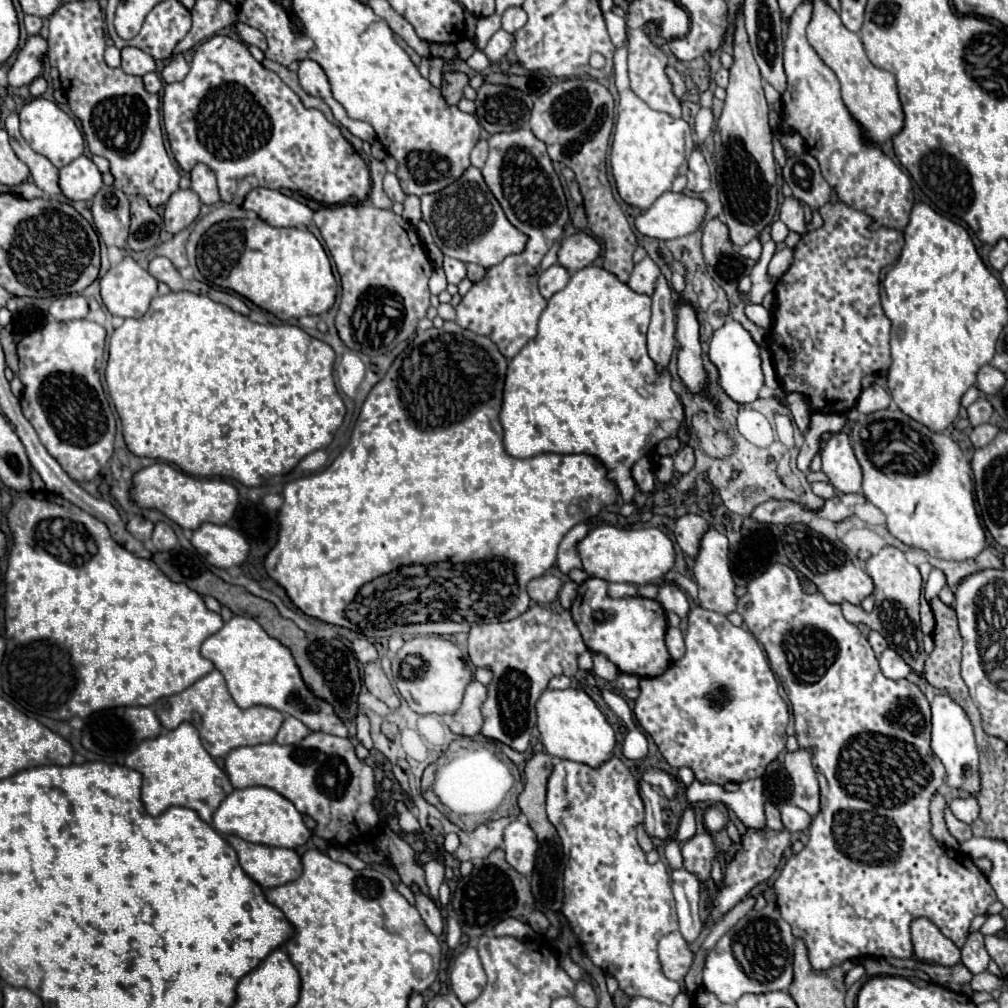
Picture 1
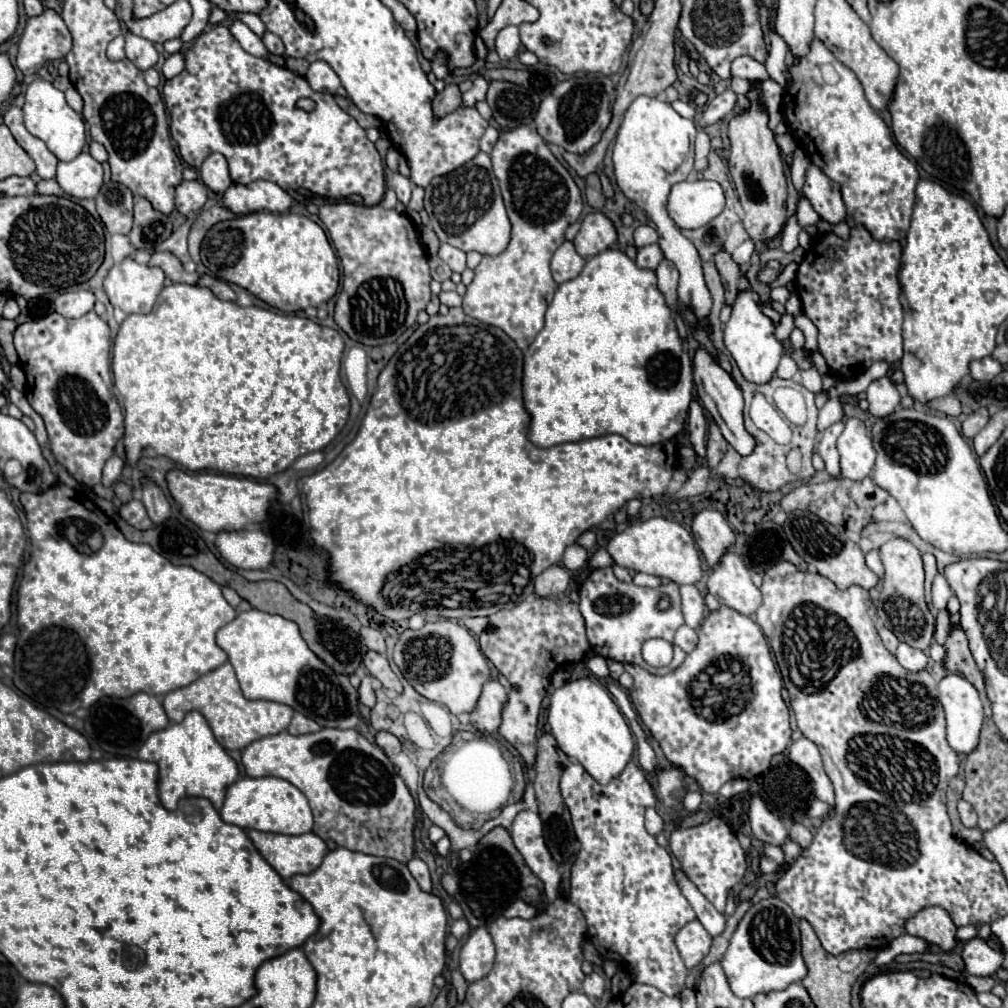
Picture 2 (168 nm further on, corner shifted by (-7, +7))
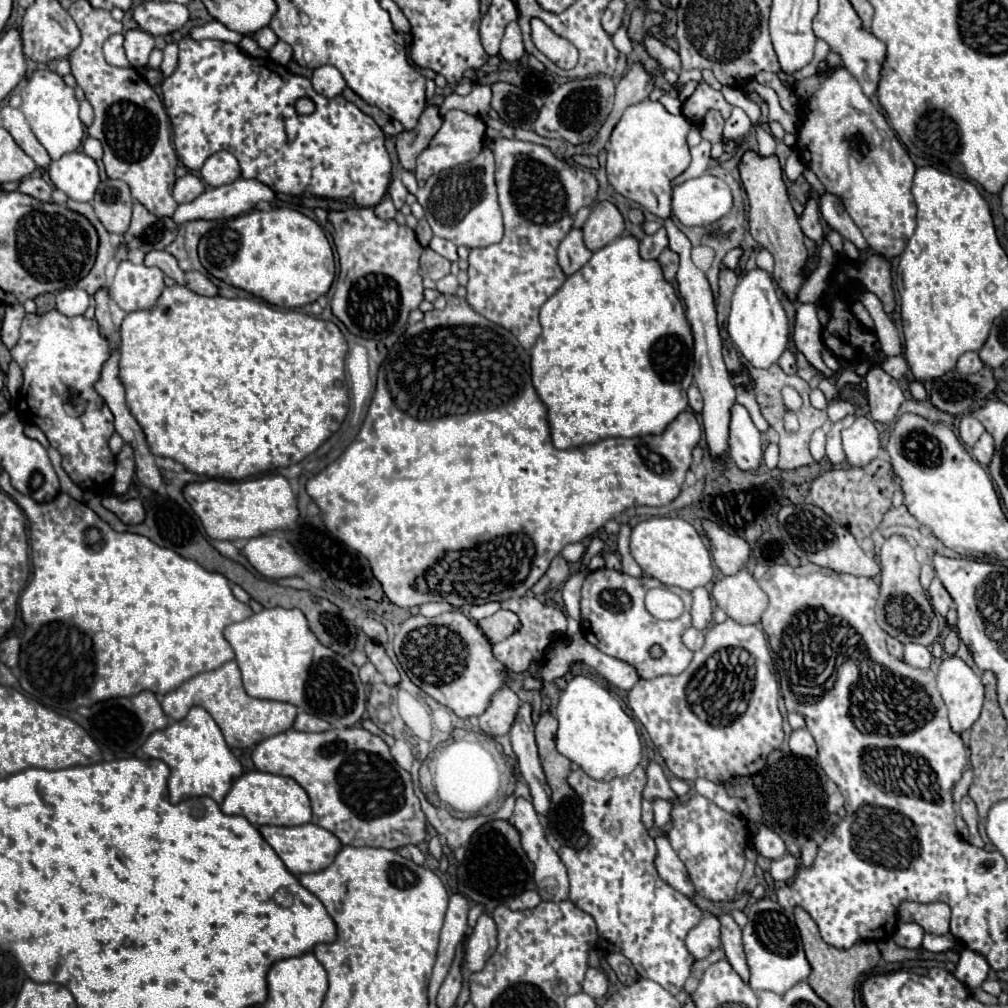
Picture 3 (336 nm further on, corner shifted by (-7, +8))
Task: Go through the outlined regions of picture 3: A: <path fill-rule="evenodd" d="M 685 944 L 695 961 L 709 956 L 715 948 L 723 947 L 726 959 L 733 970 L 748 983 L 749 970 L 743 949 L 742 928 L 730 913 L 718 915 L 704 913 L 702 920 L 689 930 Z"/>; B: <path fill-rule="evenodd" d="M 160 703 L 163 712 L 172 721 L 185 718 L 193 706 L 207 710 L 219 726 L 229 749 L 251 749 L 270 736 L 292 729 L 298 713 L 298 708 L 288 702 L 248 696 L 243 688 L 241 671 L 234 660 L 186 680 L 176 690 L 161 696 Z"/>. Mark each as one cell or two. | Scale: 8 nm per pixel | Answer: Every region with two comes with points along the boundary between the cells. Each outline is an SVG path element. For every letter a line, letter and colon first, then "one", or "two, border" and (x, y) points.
A: two, border (716, 915), (719, 931), (722, 946)
B: one

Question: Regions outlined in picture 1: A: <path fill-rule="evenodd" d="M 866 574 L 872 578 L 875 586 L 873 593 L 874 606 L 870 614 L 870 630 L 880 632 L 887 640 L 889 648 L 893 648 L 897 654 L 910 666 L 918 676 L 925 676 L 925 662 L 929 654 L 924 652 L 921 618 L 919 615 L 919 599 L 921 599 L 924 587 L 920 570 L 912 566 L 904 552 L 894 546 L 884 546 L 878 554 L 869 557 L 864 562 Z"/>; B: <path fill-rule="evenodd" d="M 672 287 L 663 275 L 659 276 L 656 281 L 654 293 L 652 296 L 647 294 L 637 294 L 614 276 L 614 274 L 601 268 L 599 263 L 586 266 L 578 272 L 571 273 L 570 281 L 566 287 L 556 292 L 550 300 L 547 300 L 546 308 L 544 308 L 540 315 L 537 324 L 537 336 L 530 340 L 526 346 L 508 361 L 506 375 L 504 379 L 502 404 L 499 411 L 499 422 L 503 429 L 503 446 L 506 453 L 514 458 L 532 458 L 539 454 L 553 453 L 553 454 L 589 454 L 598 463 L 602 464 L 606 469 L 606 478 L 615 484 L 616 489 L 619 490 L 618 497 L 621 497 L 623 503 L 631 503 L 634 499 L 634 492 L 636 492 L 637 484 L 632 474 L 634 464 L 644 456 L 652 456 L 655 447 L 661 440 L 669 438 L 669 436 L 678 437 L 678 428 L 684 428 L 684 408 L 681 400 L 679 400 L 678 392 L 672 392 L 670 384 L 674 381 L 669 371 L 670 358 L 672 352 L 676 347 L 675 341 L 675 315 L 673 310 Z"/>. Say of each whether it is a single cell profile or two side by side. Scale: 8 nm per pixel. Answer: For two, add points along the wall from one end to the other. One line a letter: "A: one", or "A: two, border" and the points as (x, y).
A: one
B: two, border (651, 297), (650, 317), (646, 330), (646, 350), (655, 368), (659, 372), (666, 371)

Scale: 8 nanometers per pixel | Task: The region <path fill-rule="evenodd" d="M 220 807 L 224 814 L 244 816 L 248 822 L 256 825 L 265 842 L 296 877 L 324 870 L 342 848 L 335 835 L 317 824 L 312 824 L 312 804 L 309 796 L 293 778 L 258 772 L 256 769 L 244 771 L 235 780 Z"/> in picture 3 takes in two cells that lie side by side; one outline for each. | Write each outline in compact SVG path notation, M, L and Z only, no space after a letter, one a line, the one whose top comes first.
M256 769L244 771L225 796L220 805L227 815L244 816L256 827L271 826L301 826L312 819L312 804L307 792L293 778L278 776L268 772L258 772Z
M312 822L290 827L264 825L258 827L258 830L265 842L281 858L287 870L296 877L299 877L300 874L324 870L333 862L337 852L342 848L340 840L335 835Z

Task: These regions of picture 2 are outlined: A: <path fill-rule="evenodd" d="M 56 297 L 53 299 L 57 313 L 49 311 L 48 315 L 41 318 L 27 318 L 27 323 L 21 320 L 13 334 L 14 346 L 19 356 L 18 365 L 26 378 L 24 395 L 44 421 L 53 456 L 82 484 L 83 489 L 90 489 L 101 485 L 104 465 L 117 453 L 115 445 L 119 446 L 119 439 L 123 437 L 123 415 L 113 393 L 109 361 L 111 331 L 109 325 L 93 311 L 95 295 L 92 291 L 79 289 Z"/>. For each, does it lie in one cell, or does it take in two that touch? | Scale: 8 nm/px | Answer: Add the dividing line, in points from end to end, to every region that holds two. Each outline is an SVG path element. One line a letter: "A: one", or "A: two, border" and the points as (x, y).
A: two, border (92, 311), (89, 310), (78, 317), (72, 318), (63, 316), (59, 312), (57, 313)

